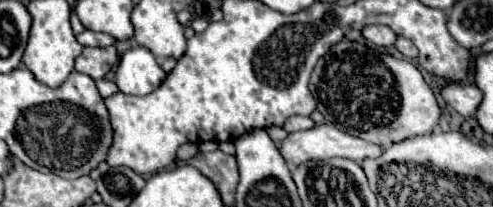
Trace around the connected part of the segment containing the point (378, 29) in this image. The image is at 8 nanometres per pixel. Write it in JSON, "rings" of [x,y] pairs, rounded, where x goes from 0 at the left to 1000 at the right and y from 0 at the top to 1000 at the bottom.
{"rings":[[[746,121],[746,130],[734,140],[734,169],[746,198],[755,198],[763,217],[775,217],[775,227],[791,227],[803,198],[803,159],[783,121]]]}

